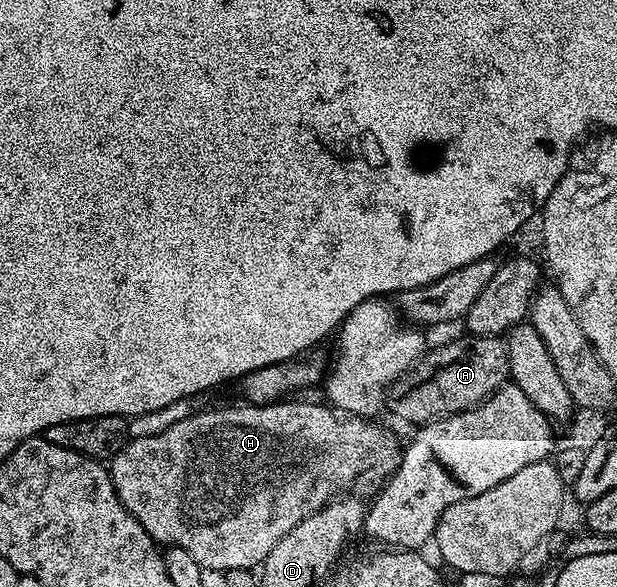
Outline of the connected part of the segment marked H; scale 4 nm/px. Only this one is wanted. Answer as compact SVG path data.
M297 400L240 404L222 410L205 408L187 420L179 420L179 424L171 424L167 432L126 442L111 459L113 487L119 500L154 542L191 552L206 571L260 567L267 552L299 520L319 512L333 499L356 491L356 486L377 488L392 478L403 453L402 443L397 443L396 436L380 426L380 421L346 416L317 402L293 401Z

